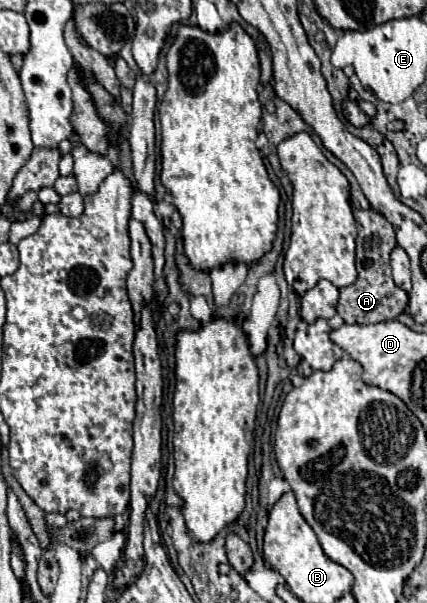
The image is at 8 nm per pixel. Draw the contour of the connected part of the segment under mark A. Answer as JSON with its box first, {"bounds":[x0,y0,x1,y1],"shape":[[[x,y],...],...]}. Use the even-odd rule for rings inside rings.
{"bounds":[337,209,409,325],"shape":[[[353,209],[355,219],[357,219],[357,281],[351,287],[343,287],[337,303],[337,313],[345,319],[345,323],[353,325],[371,325],[371,323],[381,323],[381,321],[391,321],[399,313],[407,309],[407,299],[409,295],[395,287],[393,277],[391,277],[391,267],[389,267],[389,255],[395,249],[395,231],[387,219],[377,213],[377,211],[363,211],[363,209]]]}

